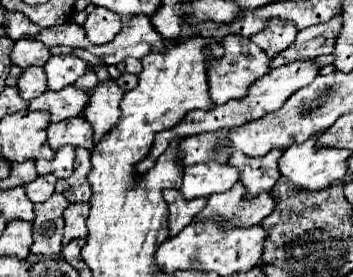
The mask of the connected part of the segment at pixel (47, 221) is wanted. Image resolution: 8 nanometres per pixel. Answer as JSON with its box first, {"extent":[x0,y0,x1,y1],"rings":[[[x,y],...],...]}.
{"extent":[30,193,68,257],"rings":[[[54,193],[50,201],[36,203],[34,213],[36,219],[32,223],[34,229],[34,243],[30,247],[32,253],[44,255],[44,257],[56,257],[62,249],[62,229],[64,229],[64,217],[62,211],[68,207],[66,197],[62,193]]]}

